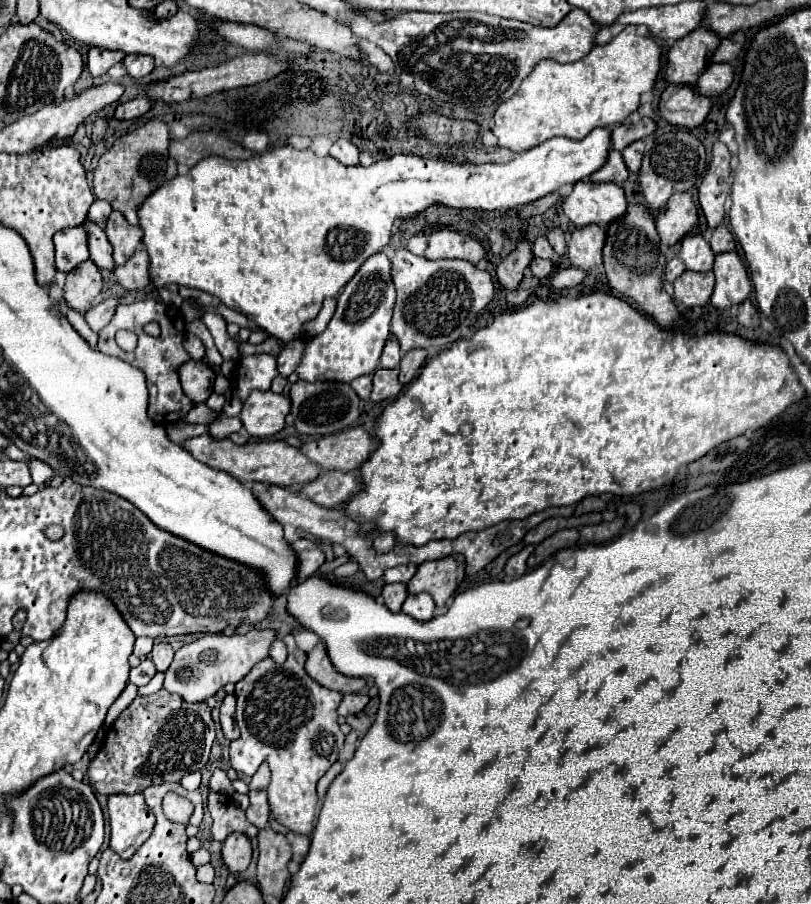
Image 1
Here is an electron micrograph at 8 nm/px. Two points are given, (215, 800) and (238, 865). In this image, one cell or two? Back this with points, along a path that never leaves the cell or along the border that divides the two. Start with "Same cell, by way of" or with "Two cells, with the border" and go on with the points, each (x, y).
Two cells, with the border (221, 843), (224, 842), (224, 840), (226, 840), (226, 838), (233, 833), (245, 834), (250, 839)

